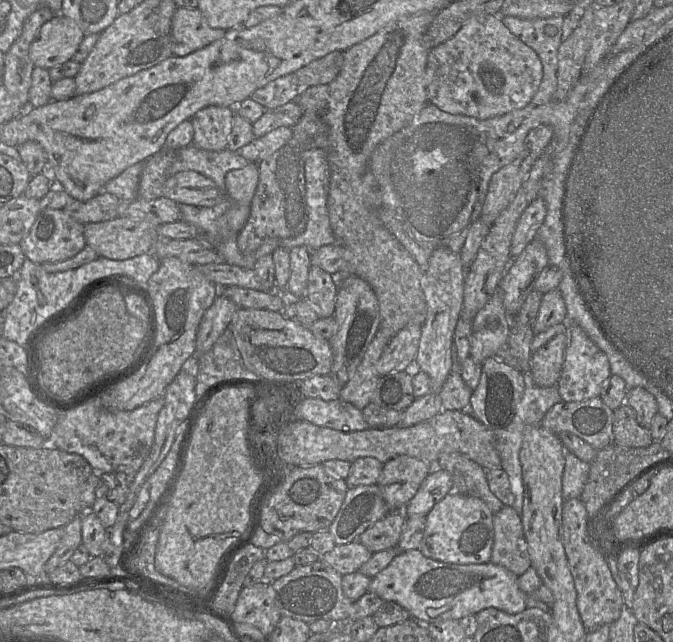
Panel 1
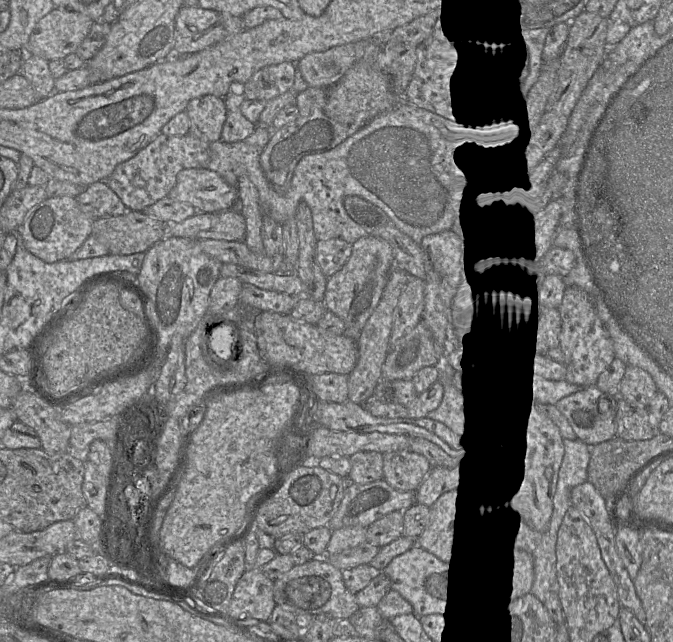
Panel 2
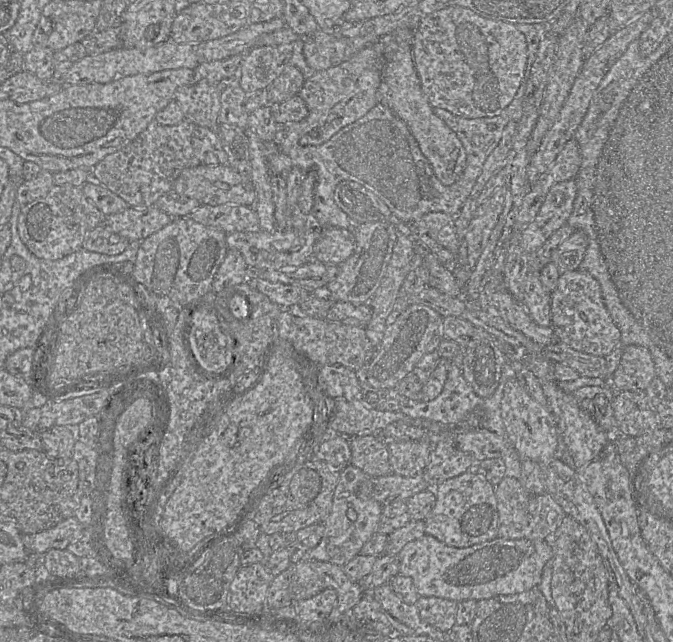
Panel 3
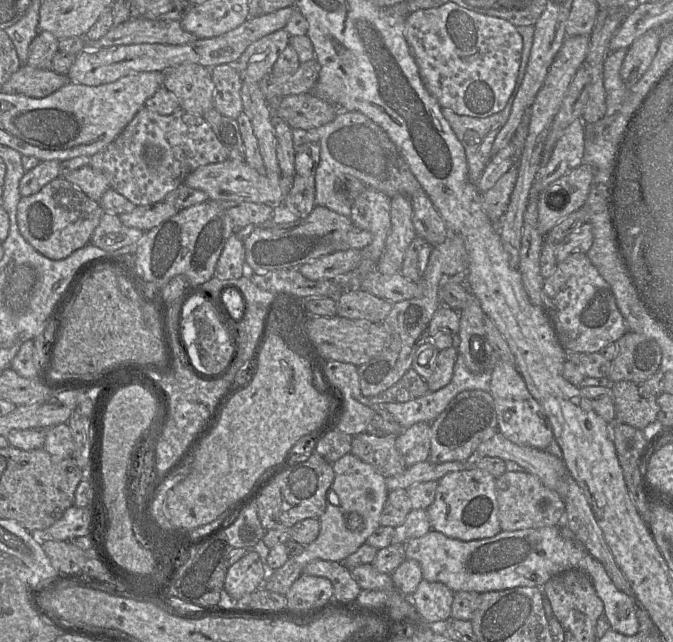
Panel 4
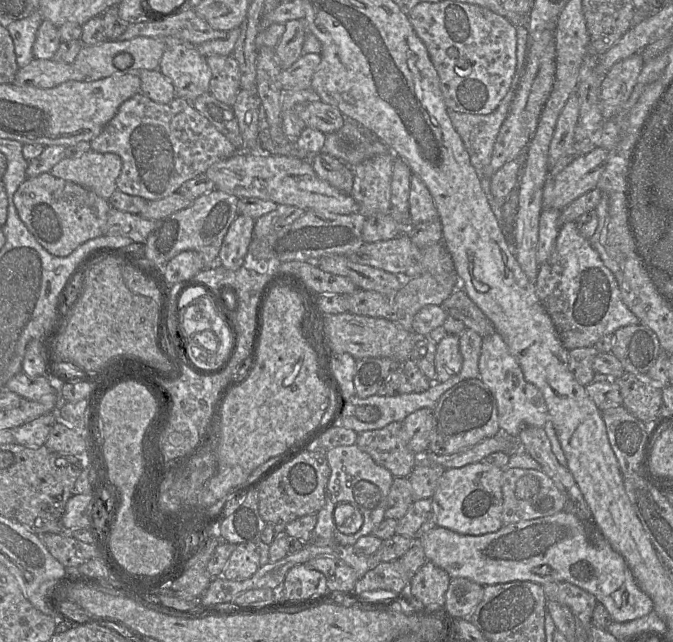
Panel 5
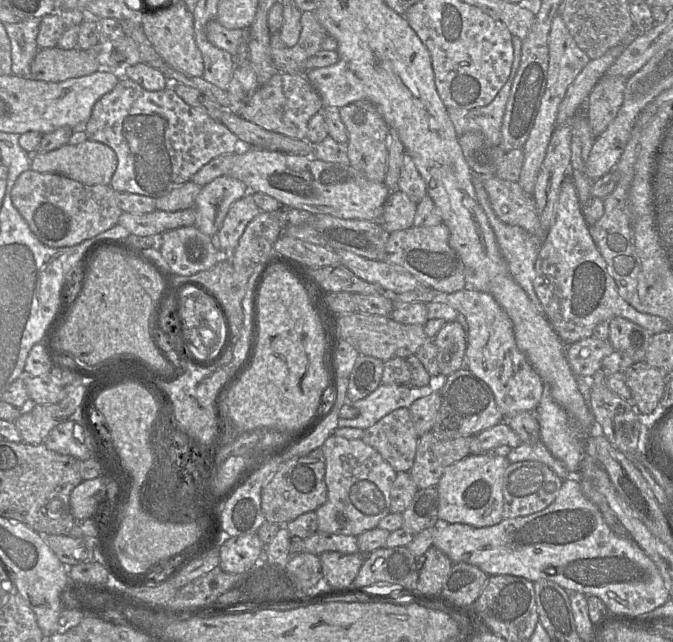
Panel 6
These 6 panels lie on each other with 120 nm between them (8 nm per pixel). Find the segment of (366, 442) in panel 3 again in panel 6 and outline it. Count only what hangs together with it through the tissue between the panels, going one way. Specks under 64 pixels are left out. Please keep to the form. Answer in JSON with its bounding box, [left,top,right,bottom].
[362,408,419,472]

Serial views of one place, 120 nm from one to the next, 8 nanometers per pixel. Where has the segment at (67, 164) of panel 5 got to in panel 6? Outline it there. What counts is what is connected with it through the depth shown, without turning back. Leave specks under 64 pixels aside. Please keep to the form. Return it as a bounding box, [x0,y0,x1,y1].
[30,141,118,185]

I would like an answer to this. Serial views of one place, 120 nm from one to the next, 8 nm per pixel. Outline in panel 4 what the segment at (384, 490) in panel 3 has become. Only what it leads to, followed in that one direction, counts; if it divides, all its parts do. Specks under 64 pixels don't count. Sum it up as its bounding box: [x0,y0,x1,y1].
[386,459,474,491]

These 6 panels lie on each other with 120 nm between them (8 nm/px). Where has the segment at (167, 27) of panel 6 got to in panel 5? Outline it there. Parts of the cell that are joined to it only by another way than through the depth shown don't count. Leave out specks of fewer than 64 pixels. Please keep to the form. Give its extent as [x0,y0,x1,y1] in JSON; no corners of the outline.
[159,37,211,102]

